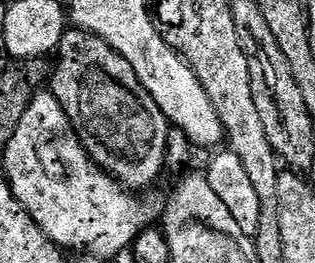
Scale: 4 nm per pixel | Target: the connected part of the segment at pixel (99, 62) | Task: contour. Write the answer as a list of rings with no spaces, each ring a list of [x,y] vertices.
[[[77,27],[65,31],[56,58],[56,64],[54,60],[54,67],[50,72],[50,90],[56,95],[73,124],[83,133],[88,155],[109,176],[120,181],[129,190],[144,190],[147,184],[154,183],[159,178],[160,171],[165,171],[166,168],[170,125],[158,102],[150,98],[138,74],[134,74],[134,66],[130,66],[130,62],[126,62],[126,58],[122,58],[122,54],[115,52],[100,36],[83,32]]]

